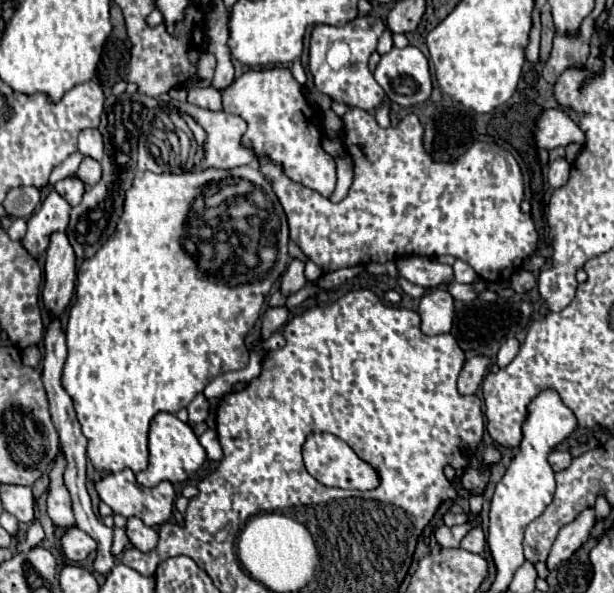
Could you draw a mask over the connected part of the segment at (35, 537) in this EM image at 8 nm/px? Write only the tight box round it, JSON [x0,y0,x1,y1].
[16,519,44,553]

